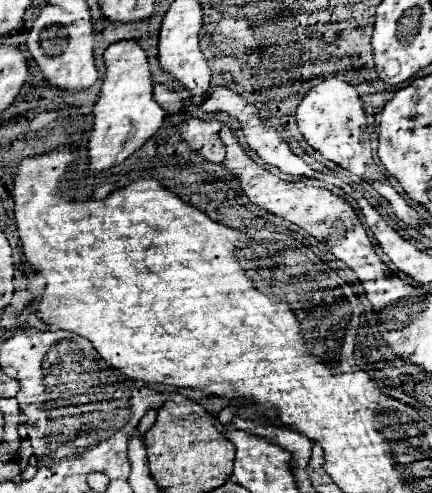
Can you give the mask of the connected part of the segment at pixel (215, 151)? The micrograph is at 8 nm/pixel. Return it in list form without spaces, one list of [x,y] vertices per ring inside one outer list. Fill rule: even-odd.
[[[188,117],[188,121],[184,121],[180,125],[182,131],[182,141],[186,141],[190,145],[190,151],[200,153],[202,159],[210,161],[210,163],[222,163],[224,161],[224,153],[226,147],[222,145],[218,133],[220,133],[222,123],[212,117],[212,119],[198,119],[198,117]]]

